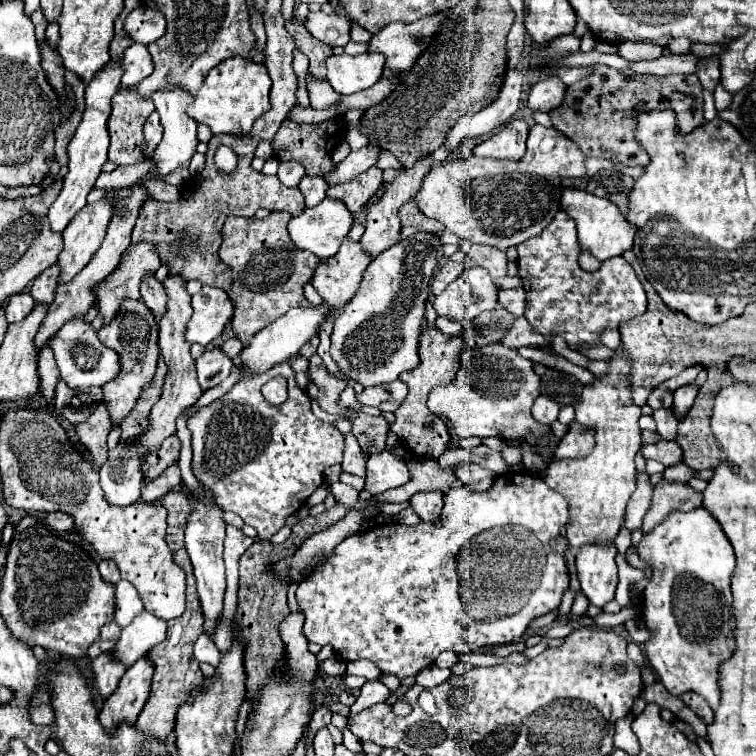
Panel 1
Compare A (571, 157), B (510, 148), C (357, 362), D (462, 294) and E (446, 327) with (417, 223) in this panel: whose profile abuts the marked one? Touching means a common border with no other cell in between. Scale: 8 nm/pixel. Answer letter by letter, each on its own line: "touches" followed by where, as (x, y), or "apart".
A: touches (426, 214)
B: apart
C: touches (422, 230)
D: apart
E: apart

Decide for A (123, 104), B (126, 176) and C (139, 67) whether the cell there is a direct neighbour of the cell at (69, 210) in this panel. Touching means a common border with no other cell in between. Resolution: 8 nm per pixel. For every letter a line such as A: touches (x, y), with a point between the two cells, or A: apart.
A: touches (106, 125)
B: touches (95, 180)
C: touches (121, 72)

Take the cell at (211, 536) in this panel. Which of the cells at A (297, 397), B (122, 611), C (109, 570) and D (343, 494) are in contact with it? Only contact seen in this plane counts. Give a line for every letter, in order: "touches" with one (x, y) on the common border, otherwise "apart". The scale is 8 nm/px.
A: touches (218, 507)
B: apart
C: apart
D: apart

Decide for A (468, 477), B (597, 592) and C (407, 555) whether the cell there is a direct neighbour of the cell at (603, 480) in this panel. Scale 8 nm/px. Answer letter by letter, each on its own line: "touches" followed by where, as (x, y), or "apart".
A: apart
B: touches (593, 544)
C: touches (560, 494)

